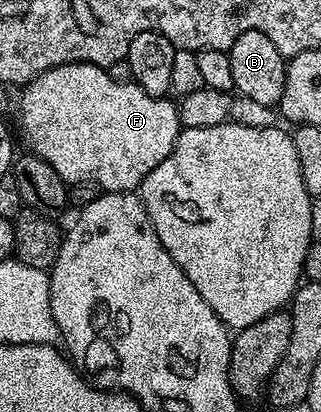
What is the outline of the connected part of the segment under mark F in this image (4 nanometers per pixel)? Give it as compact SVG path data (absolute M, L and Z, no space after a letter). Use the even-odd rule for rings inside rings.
M61 64L52 70L39 74L36 79L25 85L21 92L22 97L18 100L18 128L22 131L23 138L30 143L29 151L33 155L47 160L52 166L52 170L56 170L56 174L60 174L60 178L70 186L74 186L74 184L99 184L99 189L102 192L134 192L141 189L148 173L156 170L156 166L160 166L160 162L164 162L164 158L168 158L180 131L178 105L173 99L149 96L139 84L133 82L118 84L110 77L107 69L95 64Z

